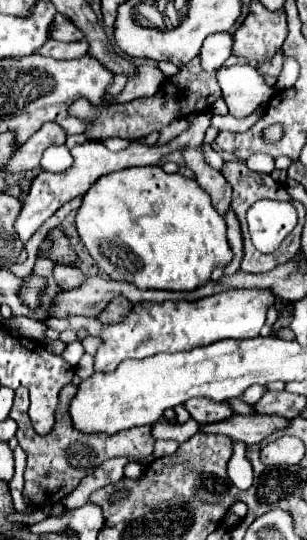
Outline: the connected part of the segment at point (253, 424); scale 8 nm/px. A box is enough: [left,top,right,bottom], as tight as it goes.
[199,414,287,446]

